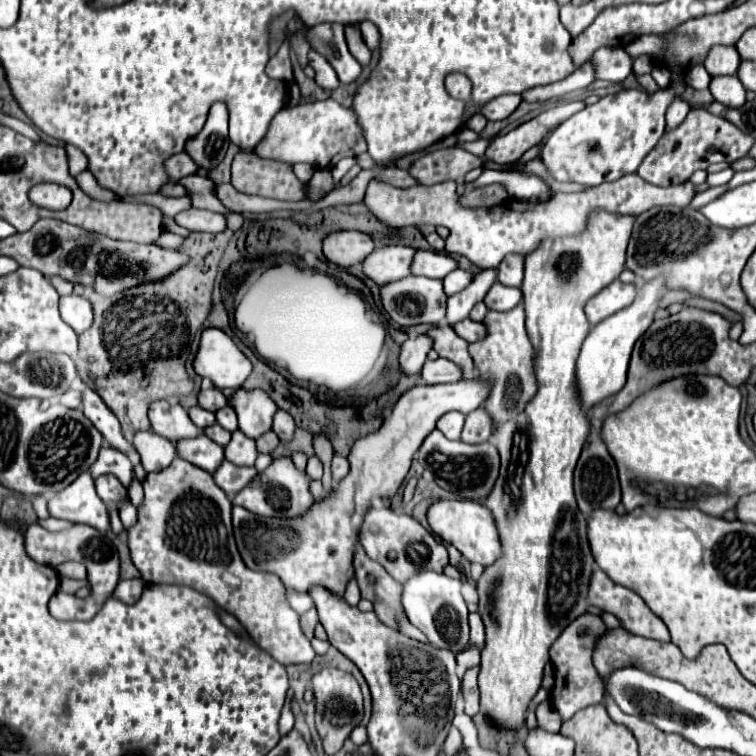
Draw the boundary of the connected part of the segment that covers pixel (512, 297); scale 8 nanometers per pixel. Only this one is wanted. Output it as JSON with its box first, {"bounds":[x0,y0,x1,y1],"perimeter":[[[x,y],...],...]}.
{"bounds":[483,283,523,311],"perimeter":[[[495,283],[489,293],[485,295],[483,303],[493,309],[493,311],[509,311],[513,309],[519,301],[523,299],[523,293],[521,289],[515,289],[515,287],[505,287],[501,283]]]}

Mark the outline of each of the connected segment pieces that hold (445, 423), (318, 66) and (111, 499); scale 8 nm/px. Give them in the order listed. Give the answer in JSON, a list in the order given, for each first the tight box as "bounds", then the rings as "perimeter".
[{"bounds":[437,411,465,441],"perimeter":[[[451,411],[451,413],[443,415],[443,417],[437,421],[437,429],[439,429],[447,439],[453,441],[453,439],[459,439],[459,437],[461,437],[463,421],[465,421],[465,415],[463,415],[463,413]]]},{"bounds":[309,51,339,89],"perimeter":[[[309,51],[309,65],[315,69],[315,83],[323,89],[337,89],[339,87],[339,79],[337,73],[333,71],[333,67],[327,63],[325,57],[321,57],[317,51]]]},{"bounds":[95,475,127,505],"perimeter":[[[101,475],[101,477],[97,477],[95,479],[95,487],[97,487],[97,495],[107,505],[115,505],[117,499],[121,499],[121,497],[127,495],[127,489],[113,475]]]}]

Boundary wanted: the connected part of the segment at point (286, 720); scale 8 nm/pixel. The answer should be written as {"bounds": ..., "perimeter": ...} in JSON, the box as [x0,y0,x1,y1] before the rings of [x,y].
{"bounds":[279,691,293,735],"perimeter":[[[289,691],[289,695],[287,695],[287,703],[285,703],[285,707],[283,707],[283,713],[281,713],[281,721],[279,721],[279,733],[281,733],[281,735],[287,735],[287,733],[293,729],[291,699],[293,699],[293,691]]]}

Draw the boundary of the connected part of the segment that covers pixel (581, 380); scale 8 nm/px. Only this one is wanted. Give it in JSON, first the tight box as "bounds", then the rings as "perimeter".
{"bounds":[575,277,667,411],"perimeter":[[[657,277],[657,281],[643,283],[641,289],[643,289],[643,297],[639,301],[635,301],[633,305],[625,307],[621,313],[615,313],[613,317],[607,317],[605,321],[595,325],[591,329],[591,333],[587,335],[587,339],[583,341],[581,355],[579,355],[577,367],[575,367],[575,381],[577,381],[577,393],[581,395],[579,403],[583,405],[585,411],[623,389],[633,345],[653,323],[657,303],[667,293],[665,283],[659,277]]]}

